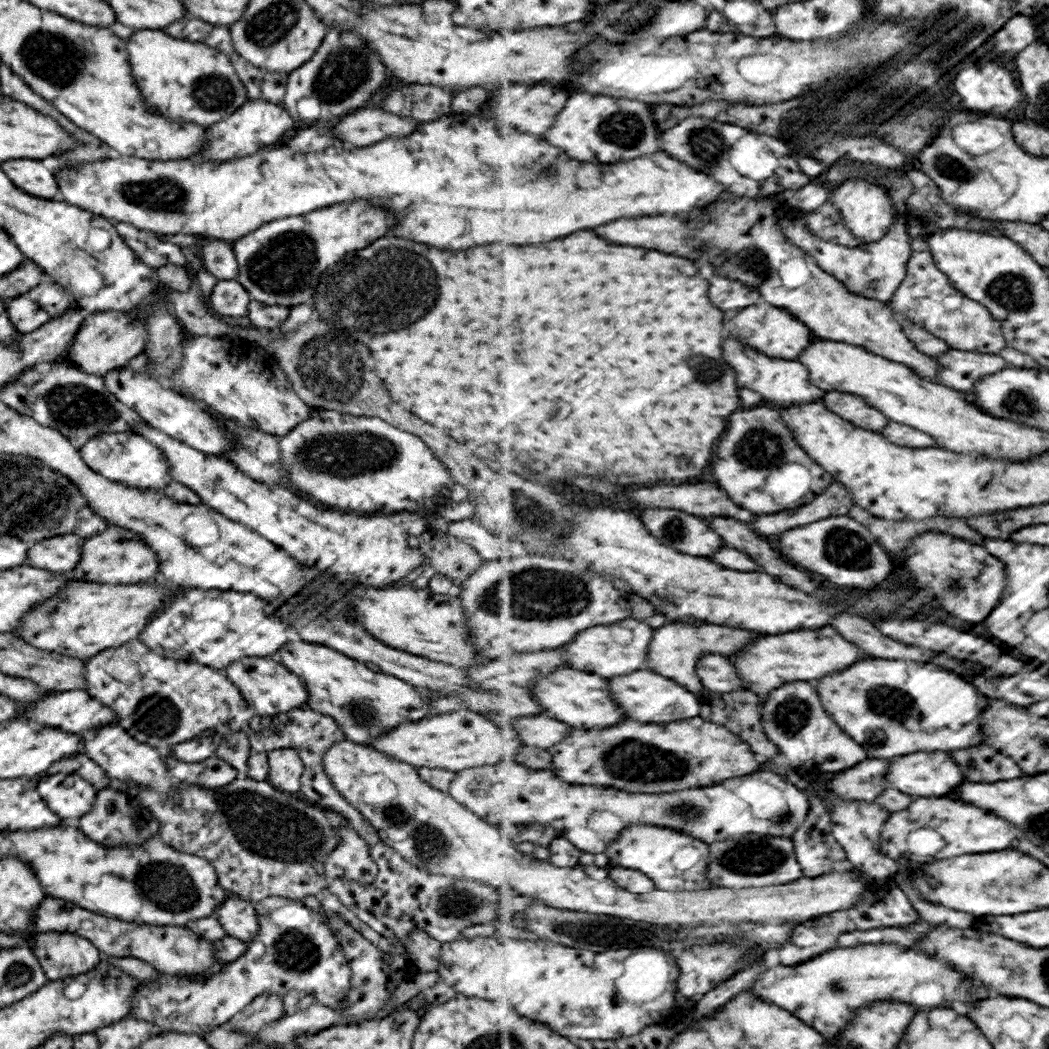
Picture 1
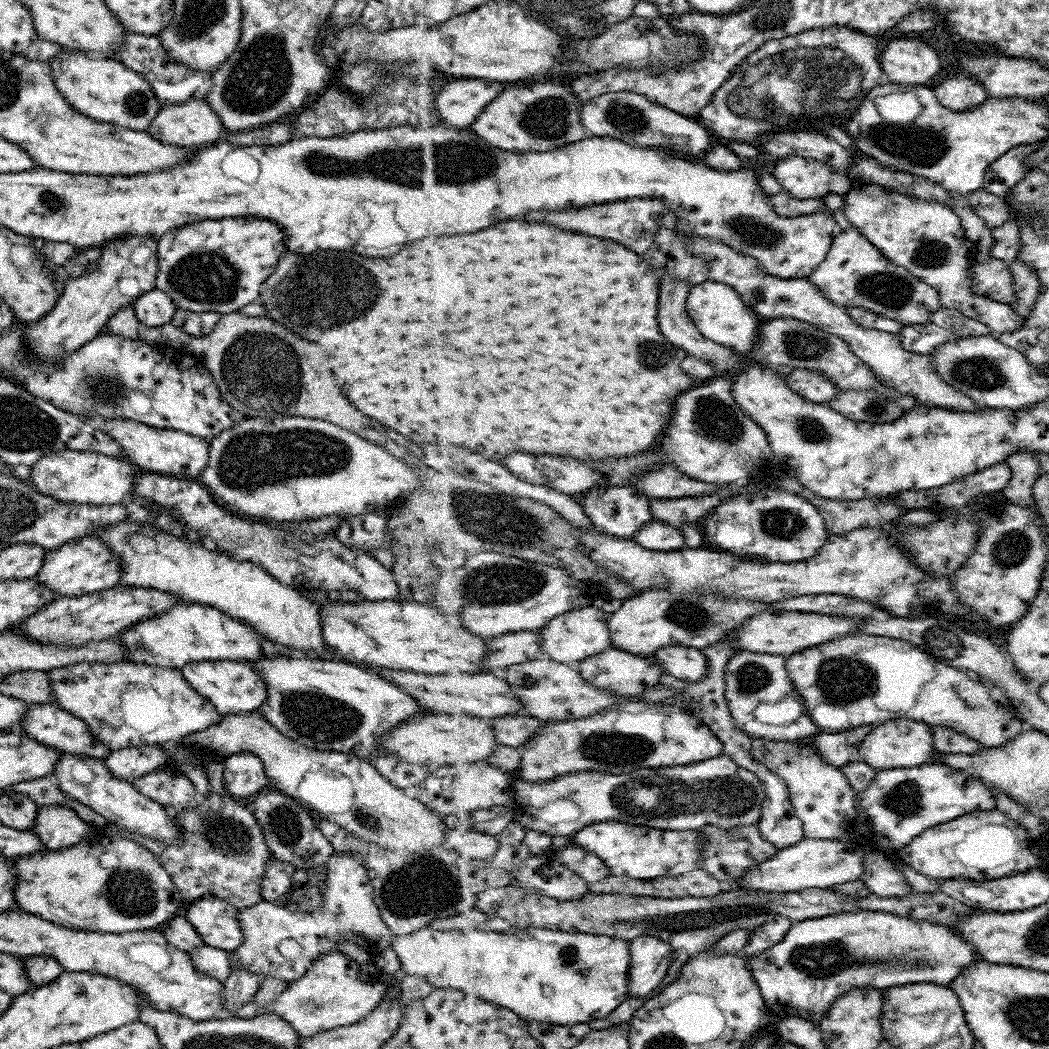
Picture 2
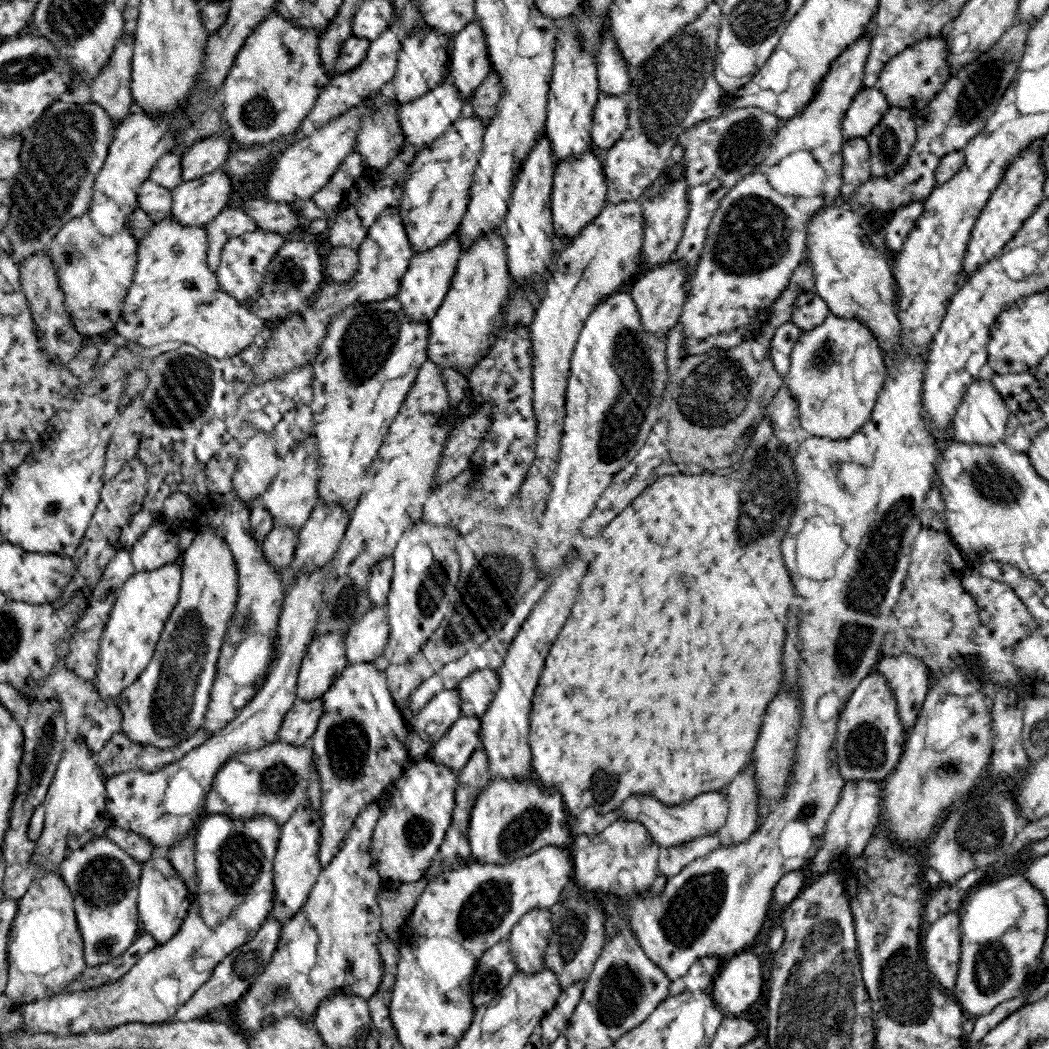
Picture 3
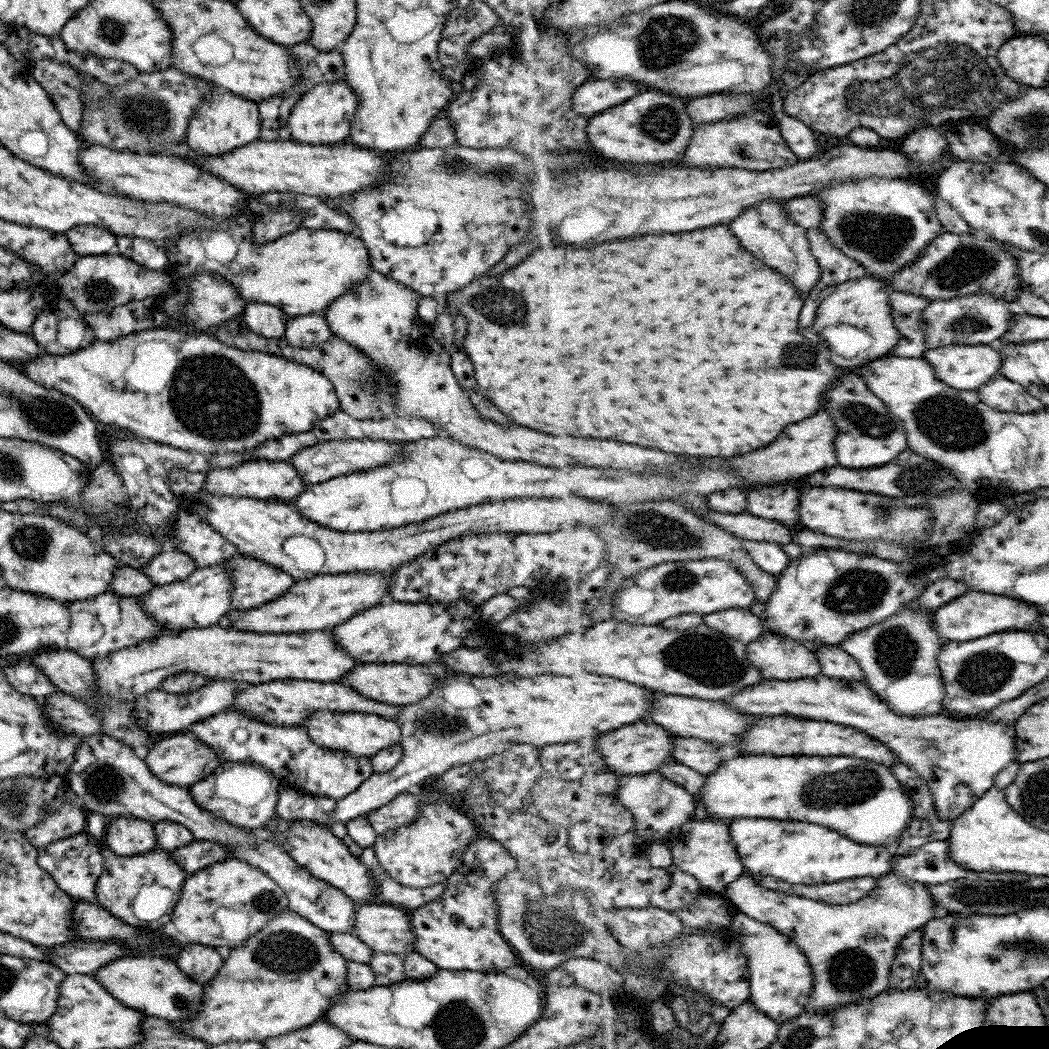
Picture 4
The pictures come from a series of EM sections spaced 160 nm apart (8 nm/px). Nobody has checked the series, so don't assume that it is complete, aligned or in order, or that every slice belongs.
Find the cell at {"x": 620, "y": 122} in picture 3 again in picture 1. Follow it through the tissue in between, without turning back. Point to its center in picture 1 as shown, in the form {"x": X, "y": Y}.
{"x": 54, "y": 555}

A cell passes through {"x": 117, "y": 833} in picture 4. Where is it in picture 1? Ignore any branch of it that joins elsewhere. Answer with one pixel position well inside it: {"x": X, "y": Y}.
{"x": 67, "y": 795}

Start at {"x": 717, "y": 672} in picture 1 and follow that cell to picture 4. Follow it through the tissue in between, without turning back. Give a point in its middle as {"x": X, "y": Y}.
{"x": 835, "y": 663}

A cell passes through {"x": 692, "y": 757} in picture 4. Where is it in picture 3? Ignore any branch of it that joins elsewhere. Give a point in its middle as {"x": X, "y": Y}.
{"x": 279, "y": 545}

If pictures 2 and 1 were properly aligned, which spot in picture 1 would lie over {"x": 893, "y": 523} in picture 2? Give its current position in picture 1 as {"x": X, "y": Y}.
{"x": 951, "y": 551}

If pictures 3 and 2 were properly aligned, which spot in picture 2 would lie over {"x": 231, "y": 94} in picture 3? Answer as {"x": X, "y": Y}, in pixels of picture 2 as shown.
{"x": 124, "y": 923}

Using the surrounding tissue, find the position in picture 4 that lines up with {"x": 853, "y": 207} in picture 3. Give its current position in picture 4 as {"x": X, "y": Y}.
{"x": 155, "y": 314}

